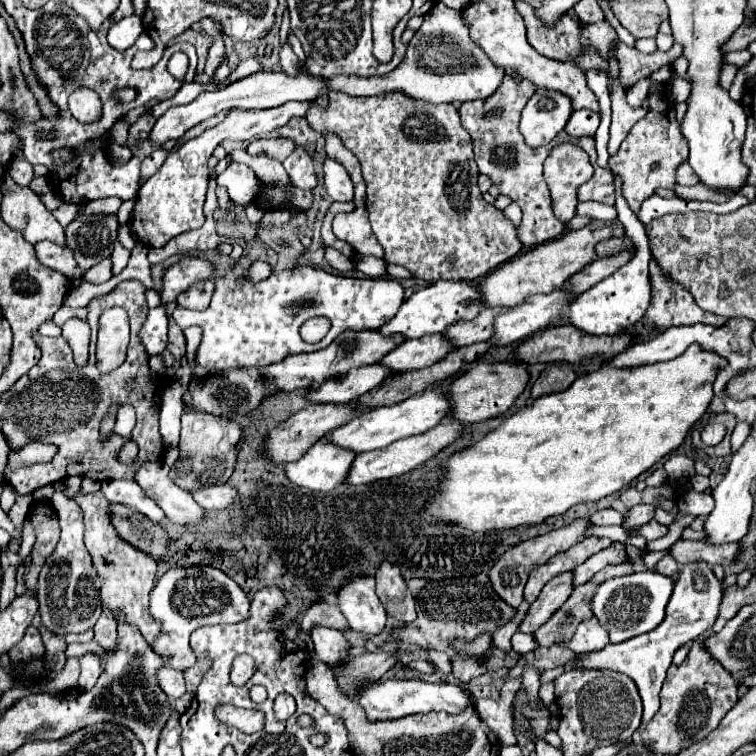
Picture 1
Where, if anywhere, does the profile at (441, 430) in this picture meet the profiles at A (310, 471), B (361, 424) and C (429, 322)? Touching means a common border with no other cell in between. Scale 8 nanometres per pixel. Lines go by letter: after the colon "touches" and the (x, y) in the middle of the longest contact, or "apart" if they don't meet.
A: touches (349, 468)
B: touches (401, 438)
C: apart

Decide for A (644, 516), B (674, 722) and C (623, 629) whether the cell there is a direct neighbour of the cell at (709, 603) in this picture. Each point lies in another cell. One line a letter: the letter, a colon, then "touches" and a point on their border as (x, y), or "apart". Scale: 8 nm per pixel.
A: apart
B: touches (659, 696)
C: touches (655, 626)

